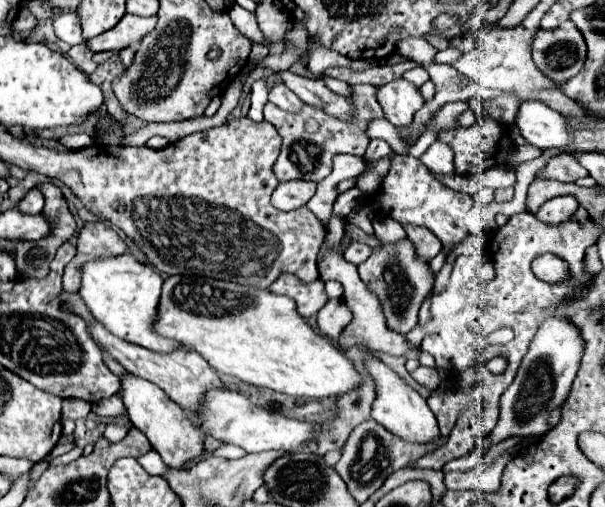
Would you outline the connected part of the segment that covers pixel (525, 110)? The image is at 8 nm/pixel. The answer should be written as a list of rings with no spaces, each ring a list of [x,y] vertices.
[[[524,100],[518,108],[514,124],[526,142],[540,150],[562,148],[570,144],[564,116],[540,100]]]

